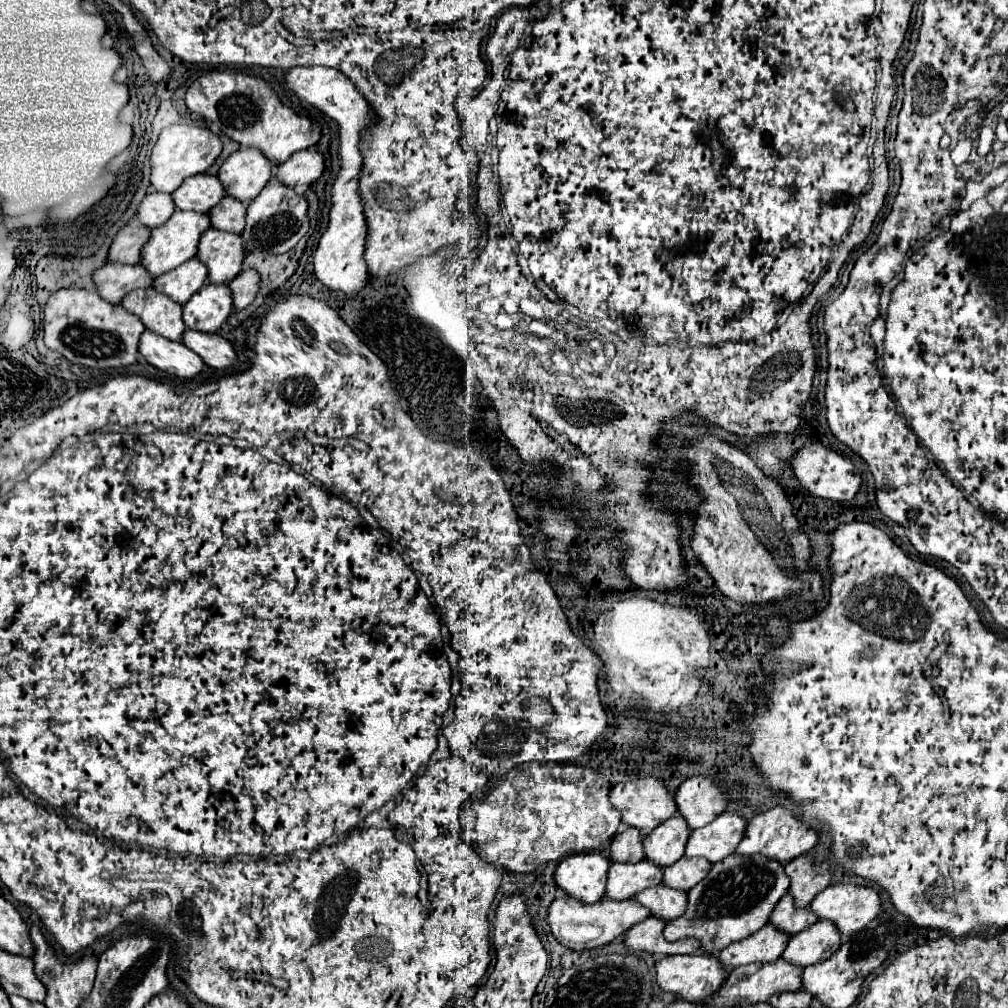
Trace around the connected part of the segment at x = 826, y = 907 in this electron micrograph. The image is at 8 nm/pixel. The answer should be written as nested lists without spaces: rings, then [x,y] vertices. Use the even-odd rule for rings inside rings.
[[[839,883],[823,889],[809,907],[819,919],[829,919],[843,935],[851,935],[881,913],[881,897],[871,887]]]

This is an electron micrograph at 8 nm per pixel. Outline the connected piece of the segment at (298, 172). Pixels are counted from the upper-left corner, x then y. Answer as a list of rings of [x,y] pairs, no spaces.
[[[303,149],[279,165],[275,177],[281,177],[289,187],[307,187],[325,171],[325,157],[317,149]]]

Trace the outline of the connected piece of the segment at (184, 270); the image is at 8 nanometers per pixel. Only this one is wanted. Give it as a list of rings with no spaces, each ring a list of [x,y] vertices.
[[[191,259],[177,269],[171,269],[159,277],[155,277],[153,287],[173,301],[185,305],[195,291],[199,291],[207,281],[207,267],[201,265],[199,259]]]

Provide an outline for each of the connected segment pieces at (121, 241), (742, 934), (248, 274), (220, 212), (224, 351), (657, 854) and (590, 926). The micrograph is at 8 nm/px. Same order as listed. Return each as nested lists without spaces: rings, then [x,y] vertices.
[[[139,223],[139,233],[135,233],[137,229],[133,227],[125,227],[119,237],[113,241],[111,249],[109,249],[109,261],[119,261],[119,263],[129,263],[129,265],[137,265],[141,263],[141,249],[143,245],[149,241],[151,229]]]
[[[733,853],[715,863],[711,873],[689,891],[687,911],[679,919],[667,923],[665,939],[677,941],[681,937],[695,937],[701,941],[705,953],[719,953],[725,945],[741,941],[761,929],[769,921],[769,915],[779,899],[787,893],[789,883],[791,881],[783,869],[783,863],[767,859],[761,853]]]
[[[245,269],[241,275],[237,275],[229,287],[233,291],[235,299],[235,309],[245,309],[247,305],[253,303],[257,291],[259,291],[259,273],[255,269]]]
[[[223,197],[221,205],[217,209],[209,211],[213,227],[221,231],[231,231],[231,233],[241,233],[245,229],[245,215],[247,215],[247,205],[241,203],[235,197]]]
[[[187,329],[183,333],[183,343],[189,345],[209,367],[229,367],[237,363],[237,351],[233,343],[219,333],[203,333],[203,331],[191,331]]]
[[[673,815],[663,825],[645,835],[645,853],[659,867],[673,865],[685,855],[685,845],[691,835],[691,827],[681,815]]]
[[[563,895],[551,903],[547,923],[549,923],[555,939],[561,945],[575,949],[575,951],[583,951],[583,949],[595,949],[595,947],[603,947],[603,945],[611,943],[613,939],[617,939],[619,935],[629,931],[633,925],[647,919],[649,915],[651,915],[651,911],[645,905],[637,903],[635,899],[613,901],[609,897],[603,897],[601,901],[597,901],[593,905],[585,905],[571,895]]]

